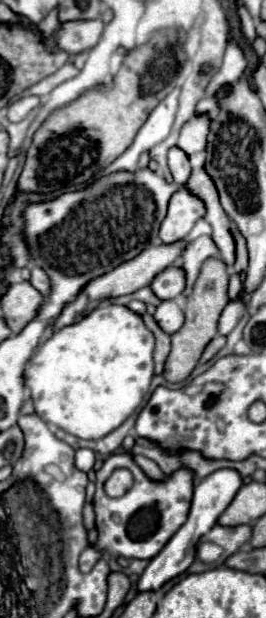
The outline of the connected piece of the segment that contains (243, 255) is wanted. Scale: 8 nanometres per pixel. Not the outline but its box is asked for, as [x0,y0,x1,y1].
[232,225,248,273]

